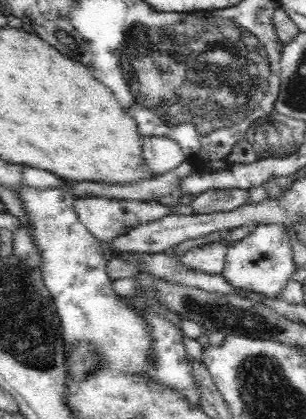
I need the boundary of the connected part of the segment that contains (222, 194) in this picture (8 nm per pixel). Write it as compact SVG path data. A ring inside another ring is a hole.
M243 189L207 190L191 199L191 210L197 214L213 214L213 212L231 212L249 202L249 191Z

